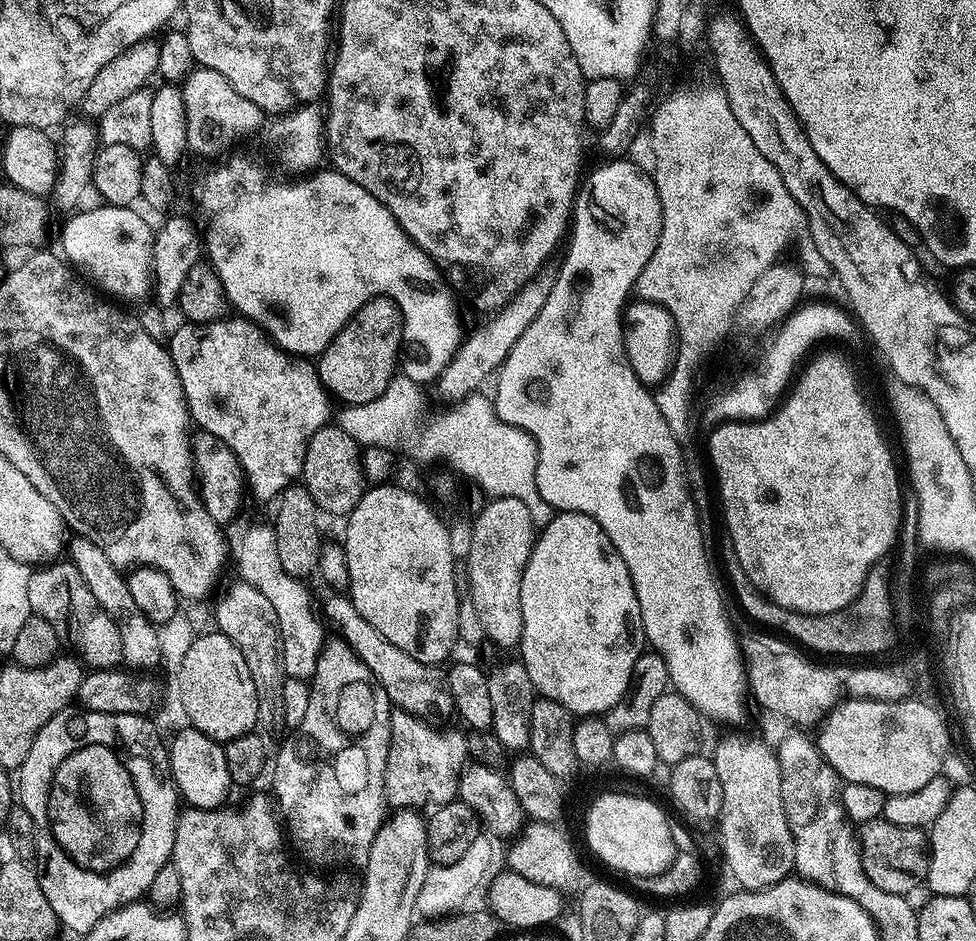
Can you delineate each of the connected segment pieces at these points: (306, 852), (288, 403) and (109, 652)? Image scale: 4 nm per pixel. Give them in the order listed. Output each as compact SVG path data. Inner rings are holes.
M343 638L335 639L325 639L324 645L318 654L316 668L310 674L310 703L306 706L306 715L302 718L300 725L291 729L288 735L292 736L285 738L284 745L277 752L275 749L274 763L270 768L270 776L272 772L273 792L271 792L271 795L274 797L275 807L278 809L283 823L286 825L286 836L290 841L291 847L293 844L300 851L302 859L309 860L312 864L325 864L328 868L334 867L335 864L357 863L356 865L363 866L368 860L370 846L374 842L378 830L384 824L386 819L386 811L384 812L384 808L386 809L386 801L384 799L384 771L386 770L386 758L388 757L388 747L390 746L390 722L392 721L392 713L394 711L386 690L382 690L378 678L374 678L374 674L370 674L366 662L362 662L362 658L358 658L356 651Z
M232 319L209 324L181 323L181 328L171 333L170 351L195 427L214 434L214 438L222 438L234 450L251 495L253 492L258 499L268 500L271 496L279 497L289 484L301 479L306 446L313 434L333 419L333 401L311 359L293 356L285 348L279 348L252 321Z
M53 562L47 566L37 567L30 571L28 596L30 606L35 615L46 618L50 626L58 634L61 642L73 644L75 655L88 670L98 668L114 668L121 663L122 642L118 638L118 626L98 606L94 594L86 590L86 582L78 574L78 570L70 562Z

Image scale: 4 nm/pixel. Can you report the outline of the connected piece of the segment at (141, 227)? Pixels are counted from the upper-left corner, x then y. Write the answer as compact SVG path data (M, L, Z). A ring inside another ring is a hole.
M99 207L88 208L85 212L77 211L72 214L77 216L72 216L65 222L64 233L60 236L60 244L64 247L63 259L77 269L84 268L83 275L101 293L109 292L104 294L117 296L112 297L117 301L143 301L147 292L149 295L152 280L153 229L148 229L147 222L135 212L135 207Z

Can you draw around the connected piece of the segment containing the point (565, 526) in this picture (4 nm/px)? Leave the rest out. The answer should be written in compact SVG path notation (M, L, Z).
M556 512L553 515L549 524L543 525L539 529L536 542L532 546L532 553L530 558L526 562L524 567L524 573L522 574L522 586L520 587L520 597L522 598L522 638L518 645L518 653L520 652L519 659L526 666L526 674L530 674L530 682L535 686L537 693L543 699L553 700L558 702L562 706L566 706L566 710L571 712L573 717L583 718L586 716L599 716L603 717L604 713L610 710L610 706L614 706L614 702L618 702L618 698L622 698L622 694L626 694L626 686L630 682L630 674L634 670L634 662L638 662L641 652L645 651L646 641L644 638L644 627L640 621L640 607L638 606L638 594L634 594L634 582L630 582L630 570L626 570L626 562L622 562L622 554L618 554L618 550L614 550L610 547L608 539L604 537L604 531L602 526L598 526L598 522L592 517L582 514L581 512Z

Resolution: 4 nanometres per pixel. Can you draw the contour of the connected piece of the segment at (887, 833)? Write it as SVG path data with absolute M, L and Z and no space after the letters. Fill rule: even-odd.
M886 819L871 820L859 825L860 861L866 878L886 894L908 896L928 879L930 840L925 829L896 826Z

